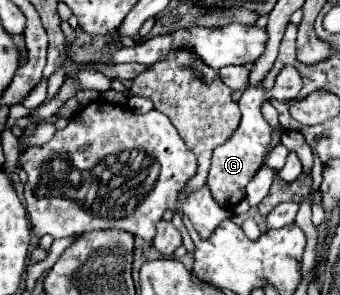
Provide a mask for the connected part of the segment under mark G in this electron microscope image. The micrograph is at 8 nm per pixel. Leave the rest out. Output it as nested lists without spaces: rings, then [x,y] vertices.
[[[261,82],[255,84],[255,88],[245,90],[241,100],[239,100],[239,106],[241,106],[241,112],[243,112],[239,128],[233,132],[233,136],[223,146],[217,146],[213,150],[207,186],[211,188],[213,198],[225,208],[233,208],[235,204],[239,204],[245,198],[247,182],[255,176],[255,172],[263,164],[265,150],[271,142],[271,126],[265,122],[265,118],[261,114],[261,106],[267,100],[271,100],[271,94],[261,86]]]

